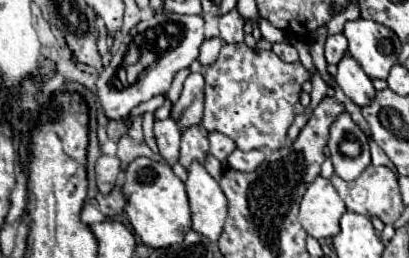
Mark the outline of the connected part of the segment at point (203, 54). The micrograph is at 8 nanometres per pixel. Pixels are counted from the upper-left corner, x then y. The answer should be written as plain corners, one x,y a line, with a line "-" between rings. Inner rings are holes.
212,38
212,40
204,40
204,44
200,46
200,54
198,54
198,62
206,68
210,64
216,62
216,56
220,54
222,48
222,40
220,38

